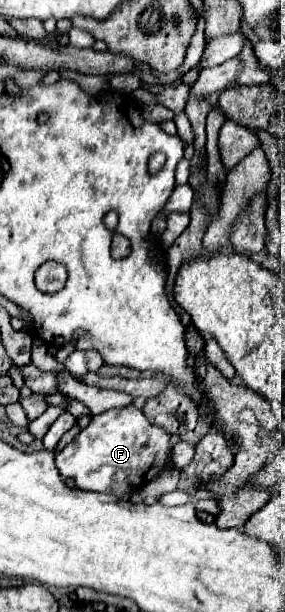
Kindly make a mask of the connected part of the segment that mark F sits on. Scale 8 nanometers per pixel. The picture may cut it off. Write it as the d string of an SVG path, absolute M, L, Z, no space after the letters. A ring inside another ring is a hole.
M124 406L92 416L92 422L56 456L56 468L64 478L72 478L80 490L126 496L138 490L142 482L164 474L170 454L170 434L150 424L136 406Z

